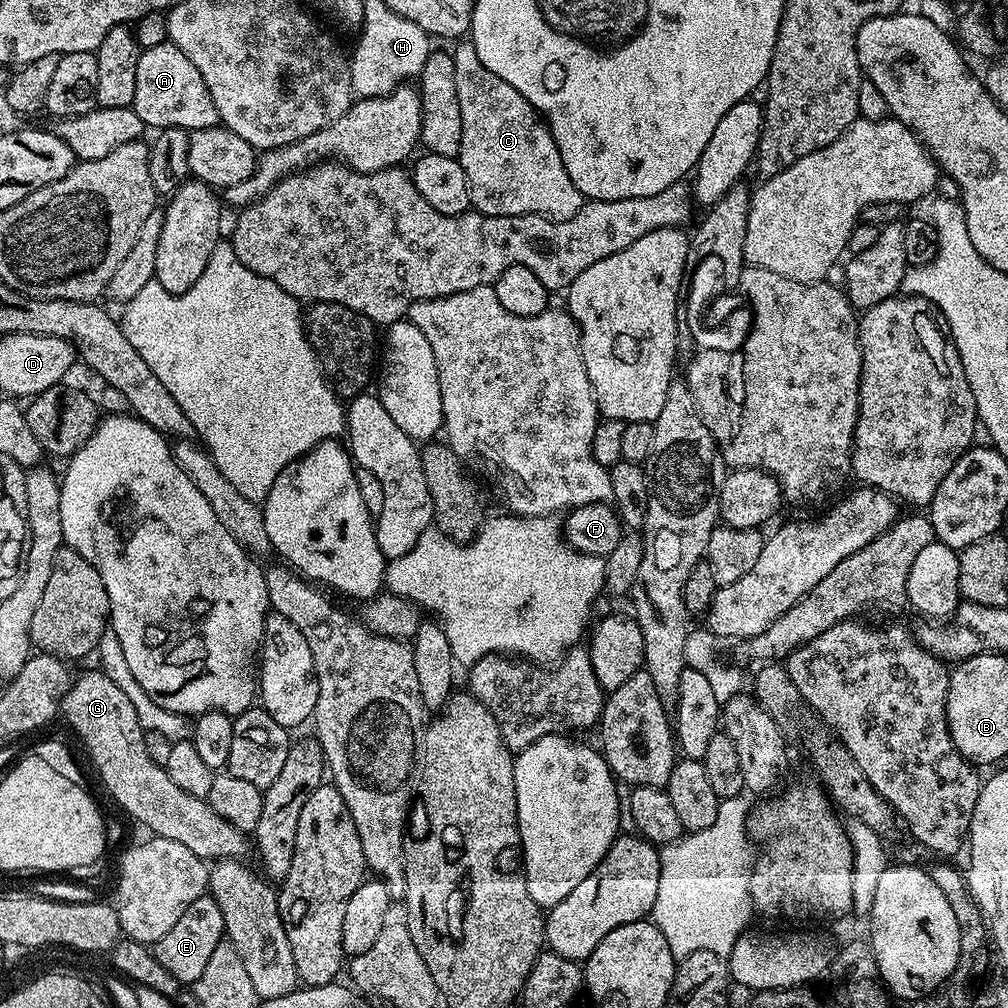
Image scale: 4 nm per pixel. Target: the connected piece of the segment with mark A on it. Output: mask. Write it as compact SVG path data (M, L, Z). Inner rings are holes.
M171 42L162 46L150 46L141 51L138 58L138 78L134 78L134 102L132 109L142 122L152 130L162 128L214 128L220 124L220 115L198 74L198 66L178 50Z

